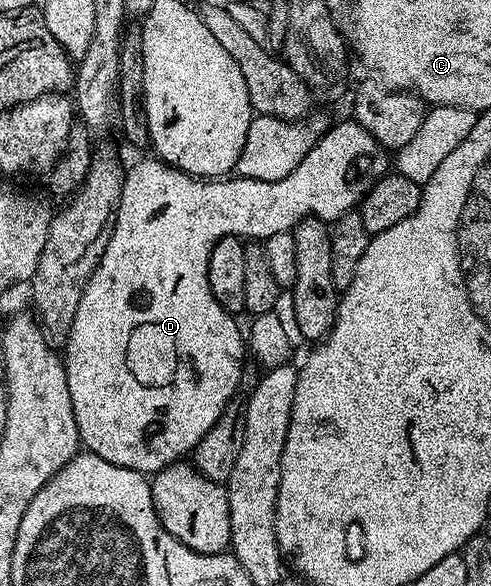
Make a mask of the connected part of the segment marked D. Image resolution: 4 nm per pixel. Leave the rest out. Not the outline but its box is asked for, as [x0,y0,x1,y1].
[61,119,389,475]

